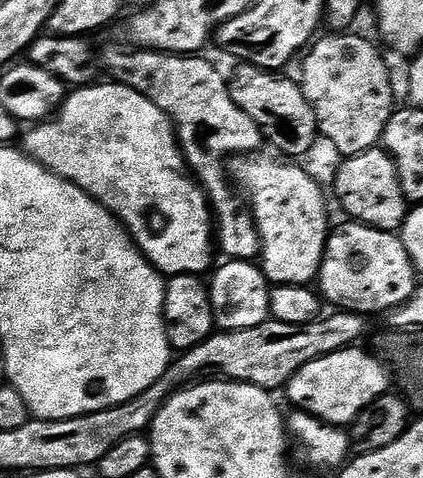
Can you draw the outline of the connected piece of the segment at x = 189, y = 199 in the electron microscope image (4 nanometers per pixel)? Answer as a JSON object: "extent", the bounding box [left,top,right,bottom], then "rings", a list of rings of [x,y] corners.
{"extent":[20,84,216,276],"rings":[[[87,84],[73,92],[67,93],[60,109],[49,120],[43,120],[31,125],[30,130],[21,139],[20,146],[29,158],[35,158],[42,166],[47,166],[53,174],[60,175],[64,180],[79,186],[88,196],[92,196],[106,210],[111,210],[115,218],[125,226],[130,237],[134,239],[143,256],[164,276],[175,274],[197,274],[205,275],[211,269],[210,266],[210,245],[213,247],[216,242],[216,234],[212,229],[212,207],[206,199],[206,194],[198,185],[190,167],[186,165],[186,158],[182,155],[182,148],[178,145],[178,136],[170,117],[152,100],[148,100],[140,92],[121,84],[109,84],[110,86],[98,86],[99,84]]]}

